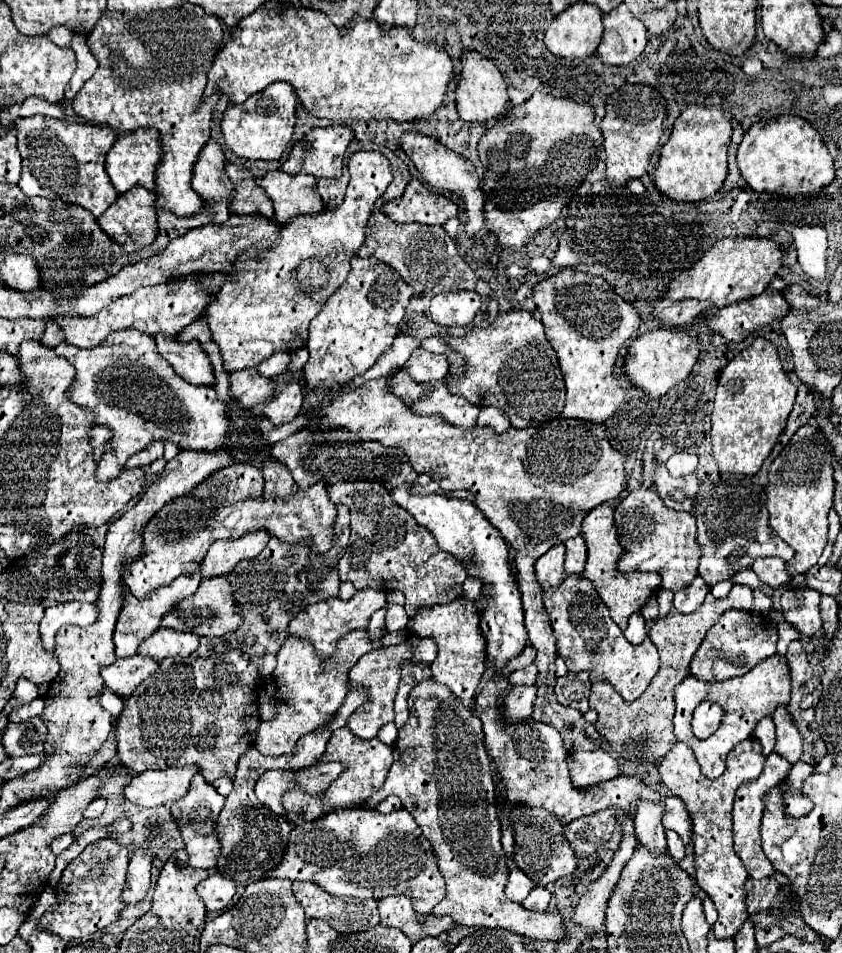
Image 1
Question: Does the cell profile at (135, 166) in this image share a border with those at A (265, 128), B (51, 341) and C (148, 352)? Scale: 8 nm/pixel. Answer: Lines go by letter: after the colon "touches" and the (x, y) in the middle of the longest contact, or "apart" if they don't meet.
A: apart
B: apart
C: apart

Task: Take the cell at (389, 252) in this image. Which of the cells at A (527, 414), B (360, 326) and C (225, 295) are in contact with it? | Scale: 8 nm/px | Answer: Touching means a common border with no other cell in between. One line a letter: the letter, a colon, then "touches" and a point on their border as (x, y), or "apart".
A: touches (470, 330)
B: touches (401, 278)
C: touches (378, 198)

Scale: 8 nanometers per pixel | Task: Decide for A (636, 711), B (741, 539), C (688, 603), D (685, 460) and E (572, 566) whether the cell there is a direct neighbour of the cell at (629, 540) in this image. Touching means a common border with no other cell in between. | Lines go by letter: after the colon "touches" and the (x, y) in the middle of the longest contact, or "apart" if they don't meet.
A: apart
B: touches (697, 541)
C: touches (689, 584)
D: apart
E: apart

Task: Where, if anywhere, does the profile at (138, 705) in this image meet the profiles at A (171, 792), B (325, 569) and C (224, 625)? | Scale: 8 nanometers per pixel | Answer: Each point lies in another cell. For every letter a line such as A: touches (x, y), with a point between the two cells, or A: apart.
A: touches (171, 767)
B: touches (227, 651)
C: apart

